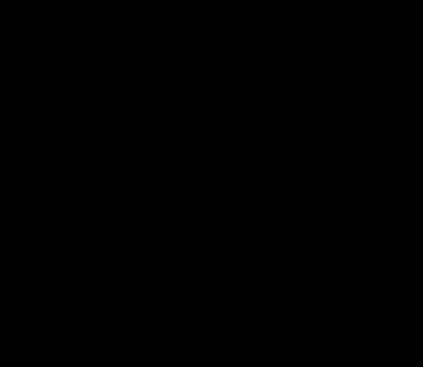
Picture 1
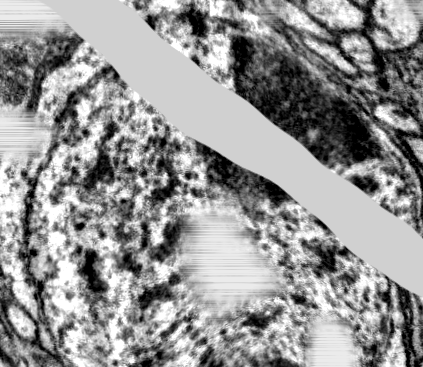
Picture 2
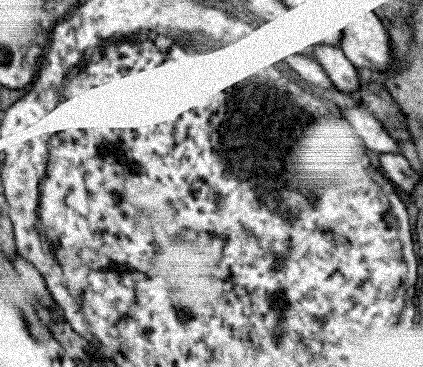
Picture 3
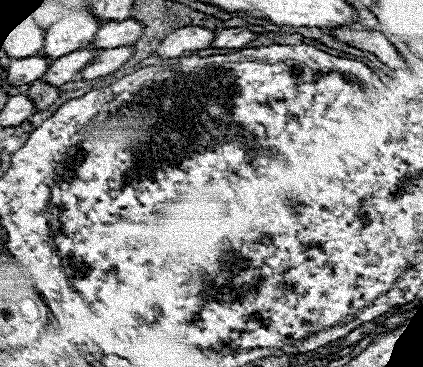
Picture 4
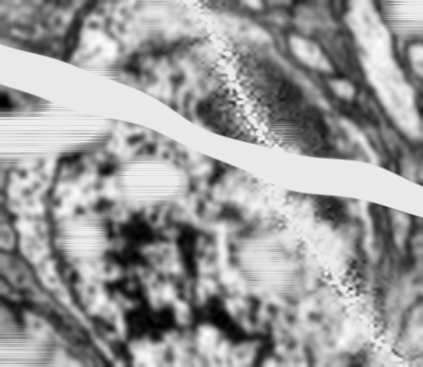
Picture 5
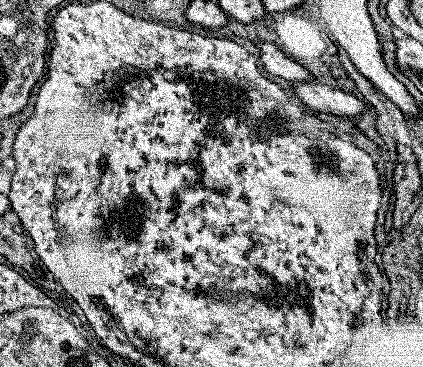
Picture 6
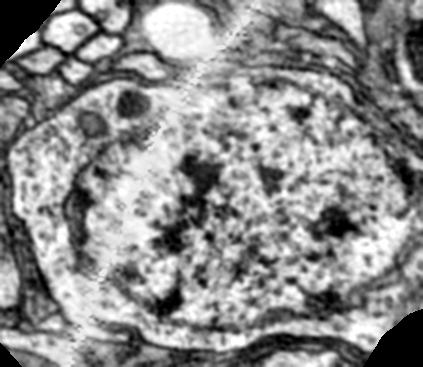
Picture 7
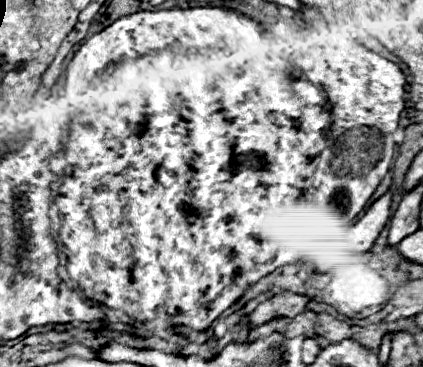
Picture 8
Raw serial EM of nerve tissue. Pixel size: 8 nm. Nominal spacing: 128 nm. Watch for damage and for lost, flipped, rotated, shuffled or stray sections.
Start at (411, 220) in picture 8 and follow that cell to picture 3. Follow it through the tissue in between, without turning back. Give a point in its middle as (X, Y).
(342, 73)

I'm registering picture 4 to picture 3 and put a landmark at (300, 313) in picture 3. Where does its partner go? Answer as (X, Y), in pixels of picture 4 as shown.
(360, 167)

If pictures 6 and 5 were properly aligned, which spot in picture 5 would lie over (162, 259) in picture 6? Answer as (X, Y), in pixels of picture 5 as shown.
(169, 280)

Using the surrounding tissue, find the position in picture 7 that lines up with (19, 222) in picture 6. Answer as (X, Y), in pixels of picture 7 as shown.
(113, 336)

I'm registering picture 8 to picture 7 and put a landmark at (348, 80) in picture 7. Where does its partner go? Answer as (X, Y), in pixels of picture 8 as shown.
(193, 350)

